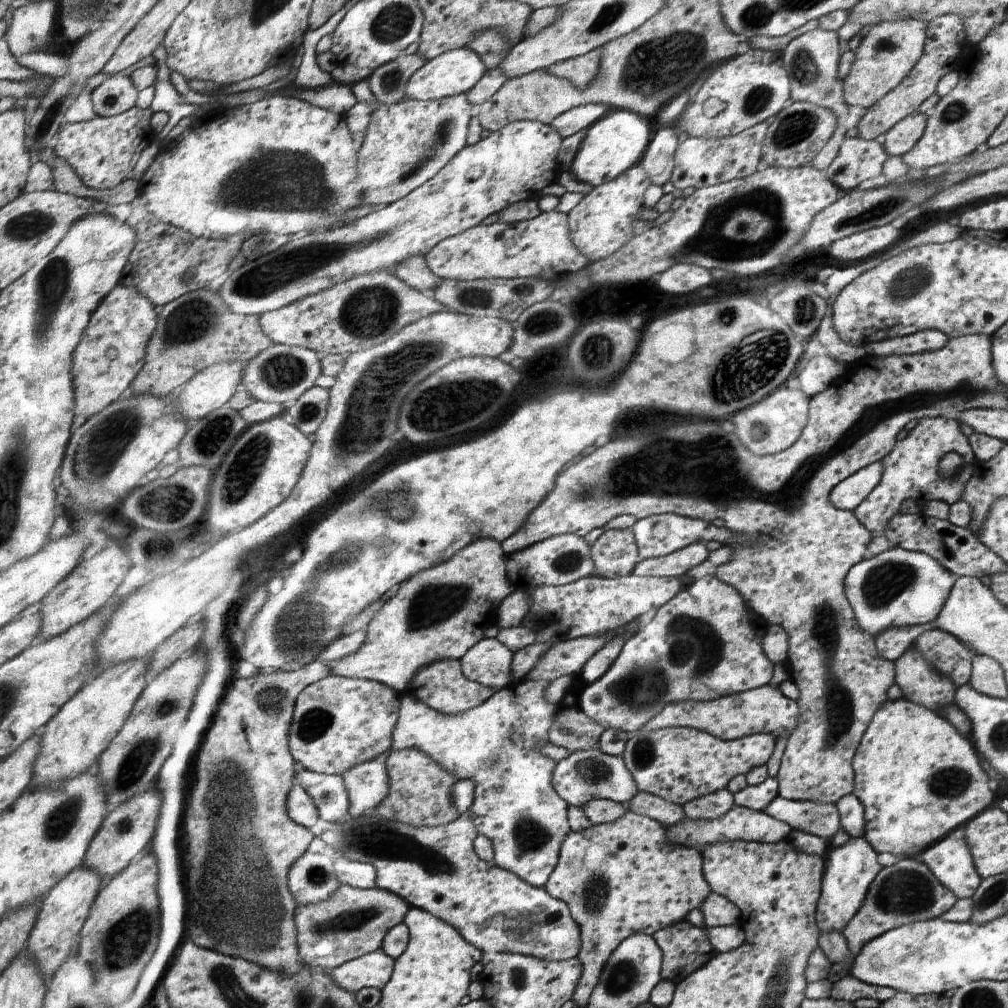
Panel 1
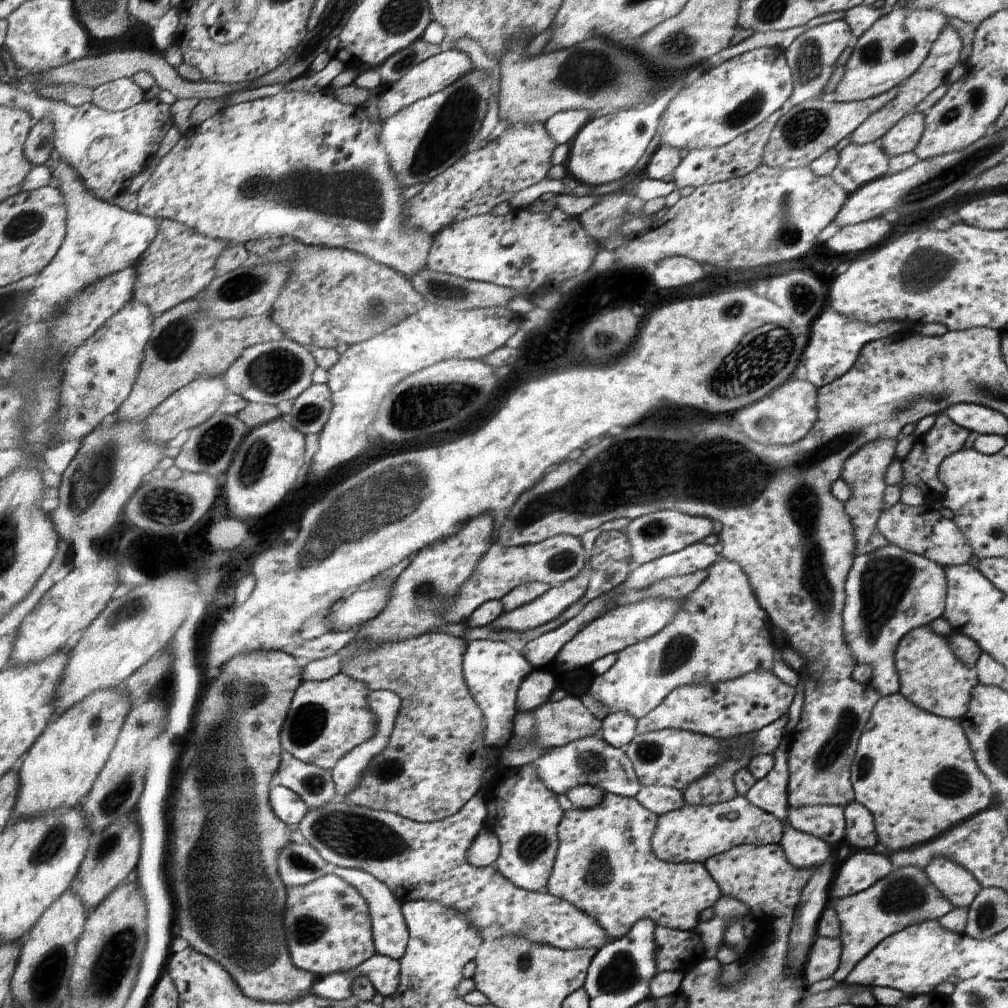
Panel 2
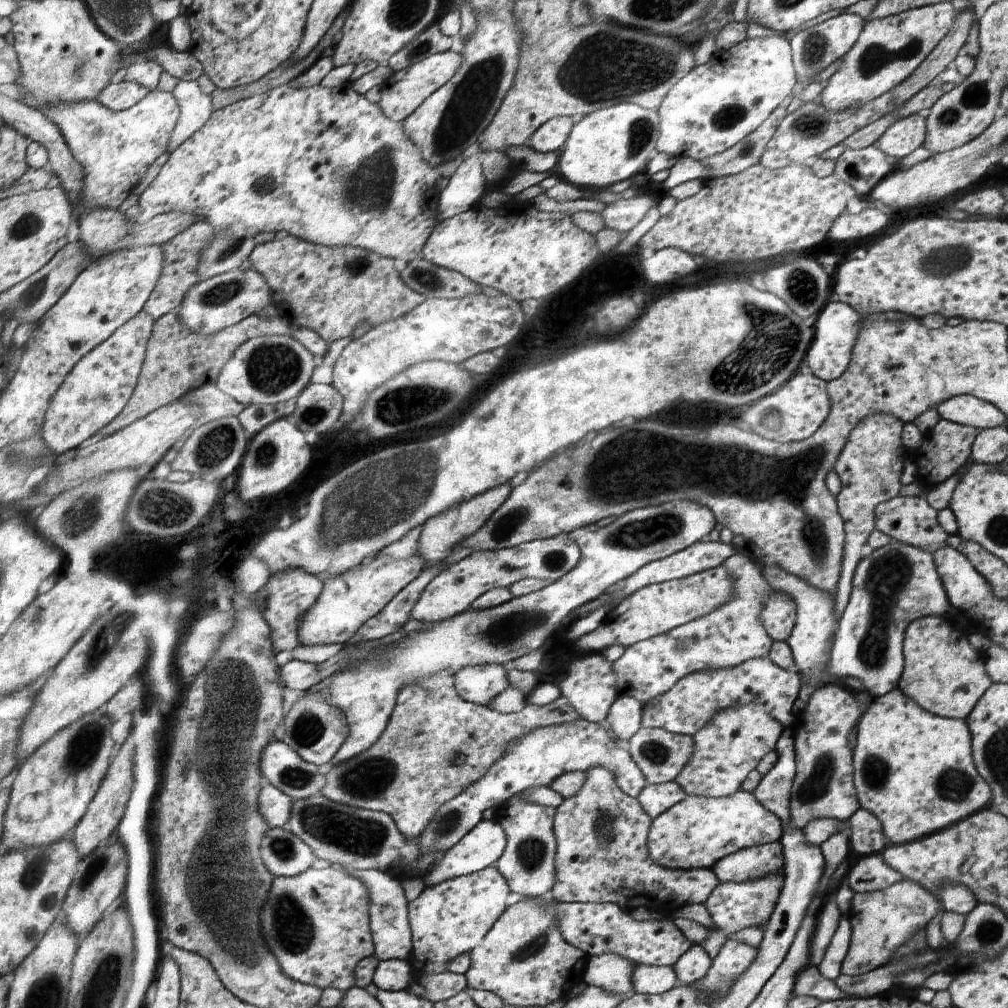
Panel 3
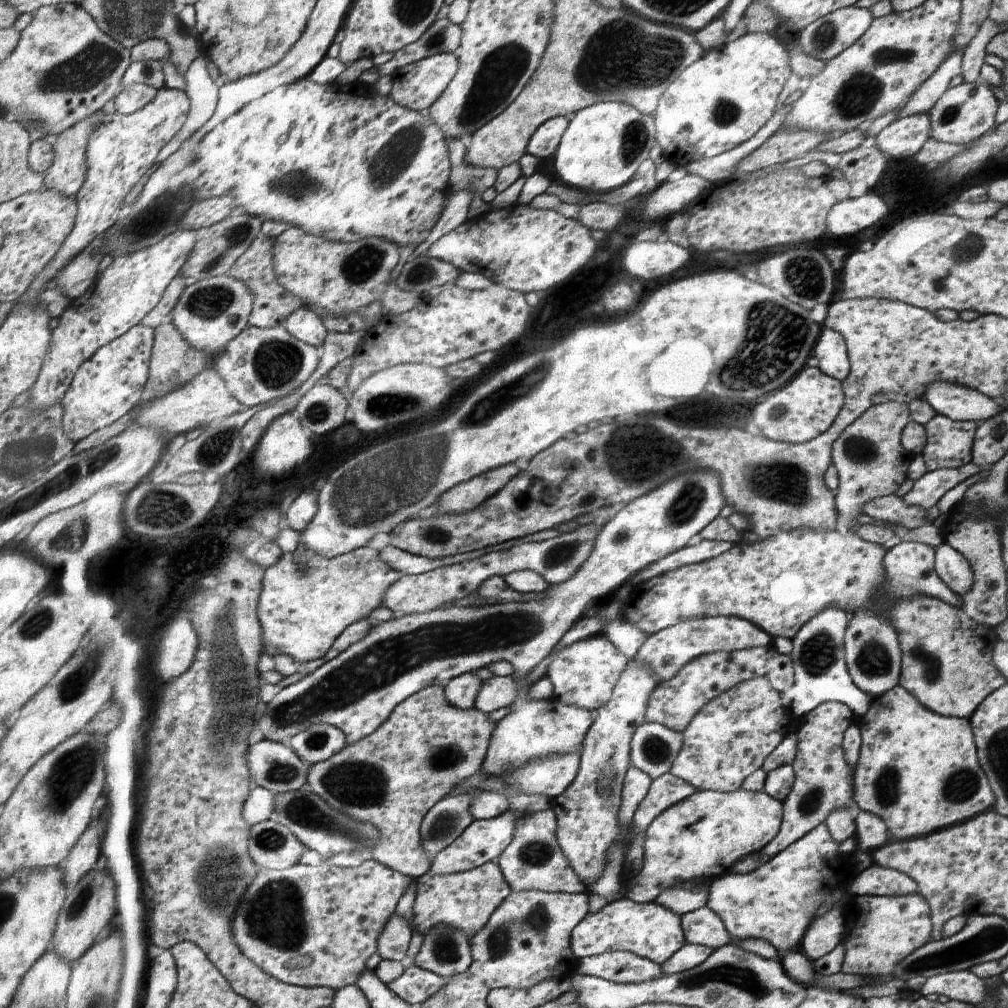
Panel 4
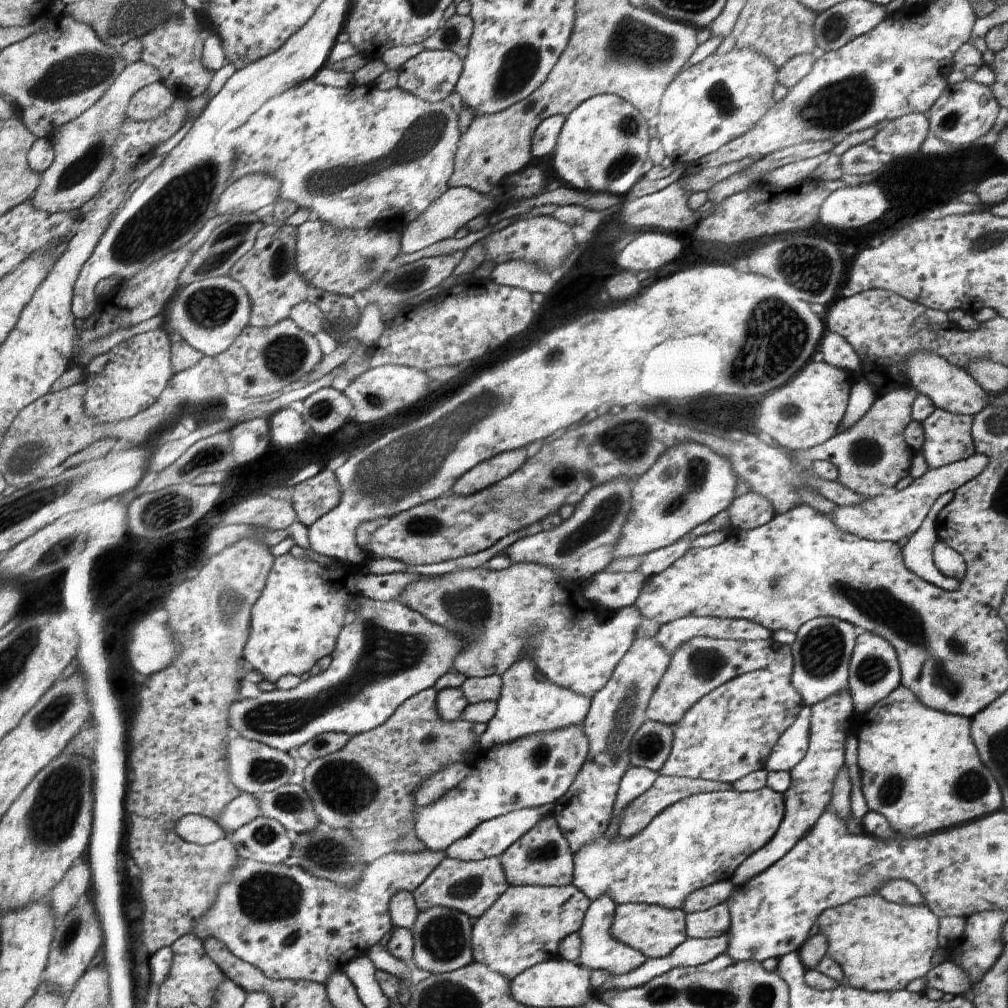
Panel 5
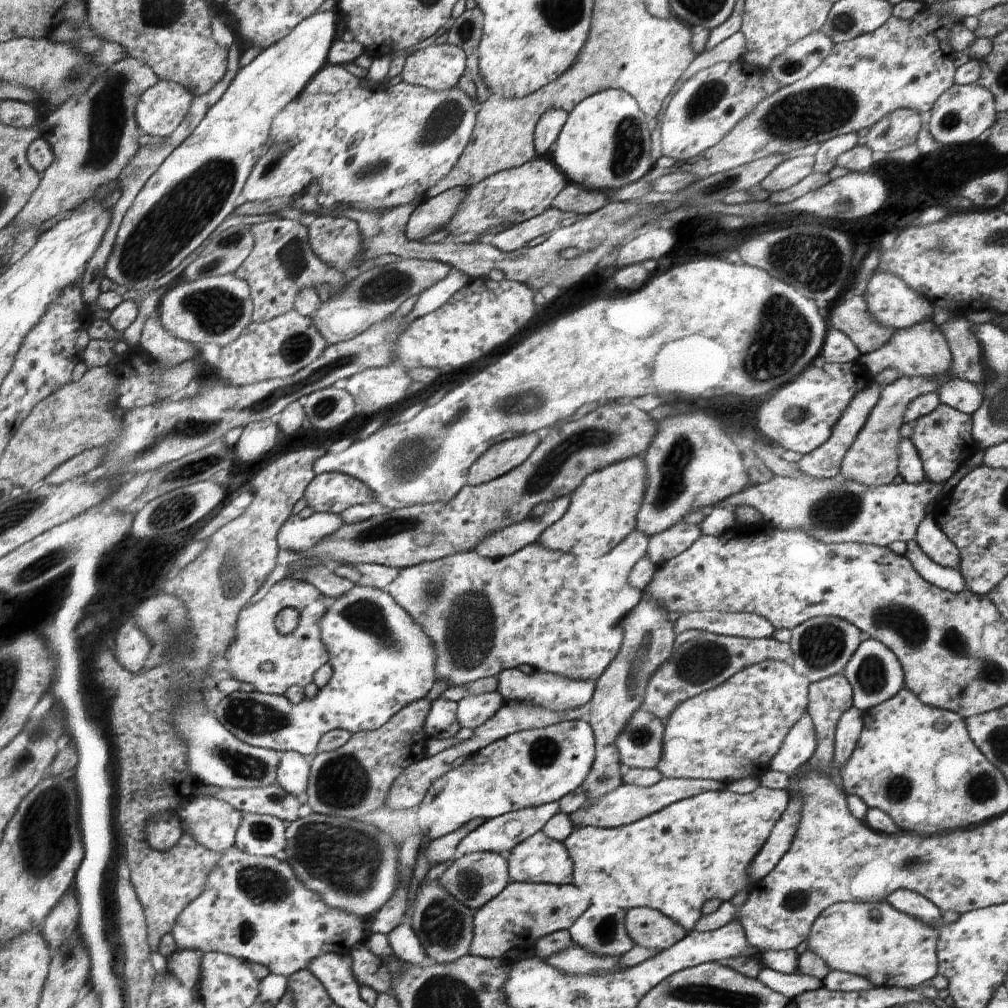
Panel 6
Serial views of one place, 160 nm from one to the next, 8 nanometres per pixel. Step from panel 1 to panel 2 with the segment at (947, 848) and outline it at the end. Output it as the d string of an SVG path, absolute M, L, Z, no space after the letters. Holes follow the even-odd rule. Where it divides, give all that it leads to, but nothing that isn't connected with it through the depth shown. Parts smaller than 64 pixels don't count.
M931 858L923 871L955 907L969 907L979 893L979 882L974 875L966 867L949 858Z

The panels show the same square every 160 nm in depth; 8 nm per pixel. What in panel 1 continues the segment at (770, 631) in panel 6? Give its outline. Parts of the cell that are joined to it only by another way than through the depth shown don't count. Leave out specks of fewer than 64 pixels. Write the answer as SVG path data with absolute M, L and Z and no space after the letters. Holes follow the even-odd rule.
M706 575L701 579L694 580L693 584L686 586L672 597L666 604L660 606L656 612L650 614L644 622L641 623L638 630L626 640L621 648L620 654L612 663L612 666L596 682L588 684L583 693L578 698L577 705L582 711L585 711L591 719L601 723L603 727L623 730L629 737L640 731L651 719L657 716L666 705L688 701L692 698L700 701L711 701L734 693L745 693L746 691L757 689L768 685L773 678L774 664L766 658L764 651L764 638L769 629L769 622L757 613L752 607L746 604L745 599L733 586L723 583L721 579L714 575Z

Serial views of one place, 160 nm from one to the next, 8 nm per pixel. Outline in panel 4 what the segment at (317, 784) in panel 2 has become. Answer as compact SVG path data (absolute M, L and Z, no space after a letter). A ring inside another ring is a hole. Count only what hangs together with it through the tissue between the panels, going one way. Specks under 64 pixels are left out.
M270 739L250 746L247 764L252 778L250 788L262 786L276 796L301 789L310 770L288 745Z

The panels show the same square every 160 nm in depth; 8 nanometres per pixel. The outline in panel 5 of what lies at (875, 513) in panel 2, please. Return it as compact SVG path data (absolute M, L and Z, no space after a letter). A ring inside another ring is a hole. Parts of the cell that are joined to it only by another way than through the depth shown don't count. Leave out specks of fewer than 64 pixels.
M908 387L890 390L876 399L868 414L852 428L837 432L830 440L810 449L790 451L804 468L810 469L816 460L830 461L838 470L837 481L844 488L867 498L894 494L896 483L909 474L914 451L906 444L904 429L911 421L911 408L918 390Z

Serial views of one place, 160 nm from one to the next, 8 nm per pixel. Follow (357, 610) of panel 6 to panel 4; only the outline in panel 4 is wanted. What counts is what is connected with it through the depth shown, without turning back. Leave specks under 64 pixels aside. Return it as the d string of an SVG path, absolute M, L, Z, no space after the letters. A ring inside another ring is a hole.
M691 471L681 474L672 481L625 504L612 520L602 524L596 535L593 549L584 565L568 580L557 585L549 585L544 596L535 600L519 602L483 602L481 605L454 604L444 609L428 613L396 617L377 626L358 642L350 645L341 654L326 661L312 673L308 673L296 684L280 689L280 692L257 714L257 727L271 741L282 742L296 736L312 723L337 726L345 733L348 744L354 744L368 737L384 724L396 706L406 698L430 685L445 687L453 678L464 673L472 673L494 663L509 662L514 668L513 677L523 677L542 662L561 642L561 638L584 614L584 608L617 591L631 578L648 568L653 562L676 553L689 544L689 540L708 526L725 506L725 495L721 493L719 476L712 471ZM529 686L519 691L519 698L510 706L512 712L496 723L481 769L483 775L504 779L527 767L531 761L574 753L577 748L582 750L582 744L595 721L594 712L567 705L555 698L528 700L528 689Z

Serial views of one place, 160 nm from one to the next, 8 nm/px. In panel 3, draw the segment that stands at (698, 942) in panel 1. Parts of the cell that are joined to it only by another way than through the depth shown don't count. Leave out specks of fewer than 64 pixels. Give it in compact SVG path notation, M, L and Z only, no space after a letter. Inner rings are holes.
M324 795L293 801L291 815L284 828L303 840L315 854L316 858L329 860L334 866L345 868L348 872L354 869L382 870L401 883L411 877L426 877L441 864L445 853L436 851L425 855L421 849L421 836L407 837L399 830L394 818L382 811L373 811L335 803ZM561 902L553 906L553 912L556 917L559 916L562 938L587 957L611 952L625 956L638 965L674 966L693 945L670 919L638 922L617 904Z

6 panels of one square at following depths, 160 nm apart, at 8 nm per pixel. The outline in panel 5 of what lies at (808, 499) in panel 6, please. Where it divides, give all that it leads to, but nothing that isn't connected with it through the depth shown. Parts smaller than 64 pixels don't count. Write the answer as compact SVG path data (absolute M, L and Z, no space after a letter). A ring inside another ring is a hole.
M974 453L968 458L941 466L936 470L927 470L920 478L903 490L895 490L894 494L878 495L874 498L865 498L860 504L852 506L836 506L834 510L824 513L824 518L834 522L838 530L859 536L871 541L890 541L897 543L904 537L909 537L920 528L930 507L937 498L946 492L955 491L972 478L976 478L988 466L989 457Z

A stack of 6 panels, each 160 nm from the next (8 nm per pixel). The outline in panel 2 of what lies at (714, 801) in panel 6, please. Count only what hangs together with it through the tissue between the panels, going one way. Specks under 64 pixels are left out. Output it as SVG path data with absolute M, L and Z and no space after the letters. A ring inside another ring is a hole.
M737 795L720 805L685 805L681 809L657 816L658 825L652 840L654 854L671 863L704 863L710 857L738 845L771 845L781 842L785 826L781 819L760 810L745 796Z

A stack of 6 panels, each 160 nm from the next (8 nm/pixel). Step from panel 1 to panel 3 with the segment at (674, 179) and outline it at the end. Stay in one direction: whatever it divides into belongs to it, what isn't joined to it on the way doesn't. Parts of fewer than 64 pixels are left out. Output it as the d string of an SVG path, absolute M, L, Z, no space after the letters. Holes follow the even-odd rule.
M794 94L788 96L756 130L753 130L740 142L720 154L703 158L700 162L711 169L711 176L716 178L735 175L758 163L766 149L766 144L772 138L780 121L787 115L787 106L793 96Z

